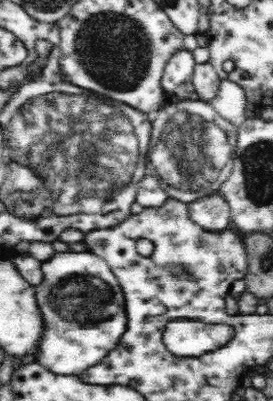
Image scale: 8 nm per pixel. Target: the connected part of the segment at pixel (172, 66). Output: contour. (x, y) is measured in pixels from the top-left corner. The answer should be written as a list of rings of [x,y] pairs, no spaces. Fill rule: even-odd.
[[[183,48],[173,54],[171,60],[165,65],[161,80],[161,86],[165,92],[174,93],[181,84],[192,82],[195,66],[197,66],[197,62],[191,51]]]

